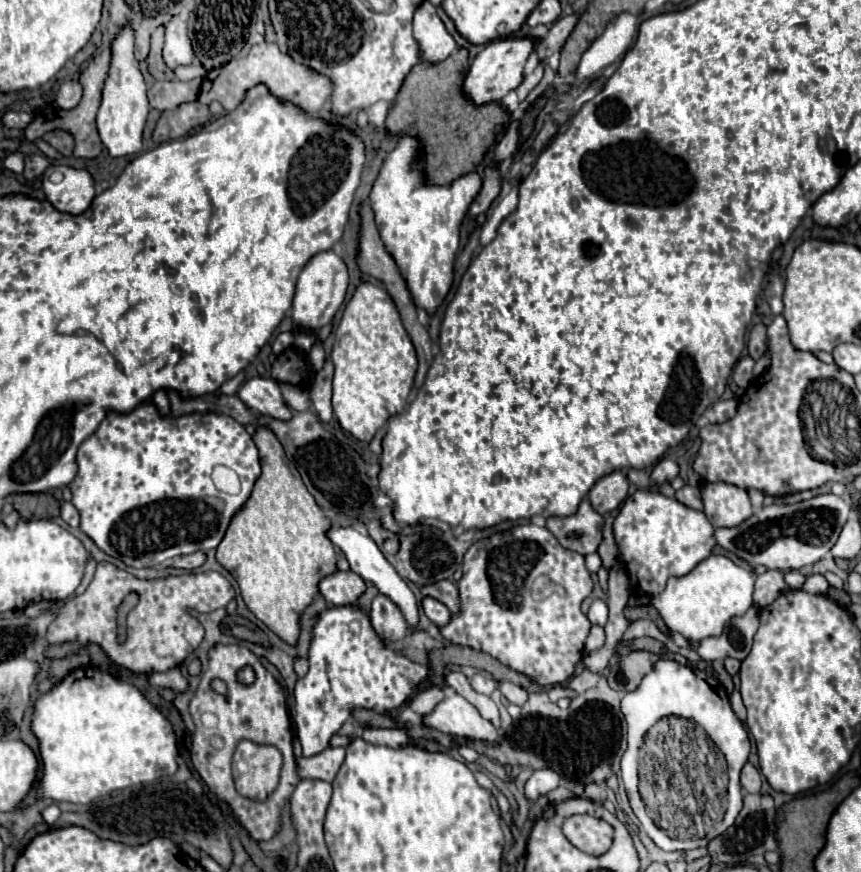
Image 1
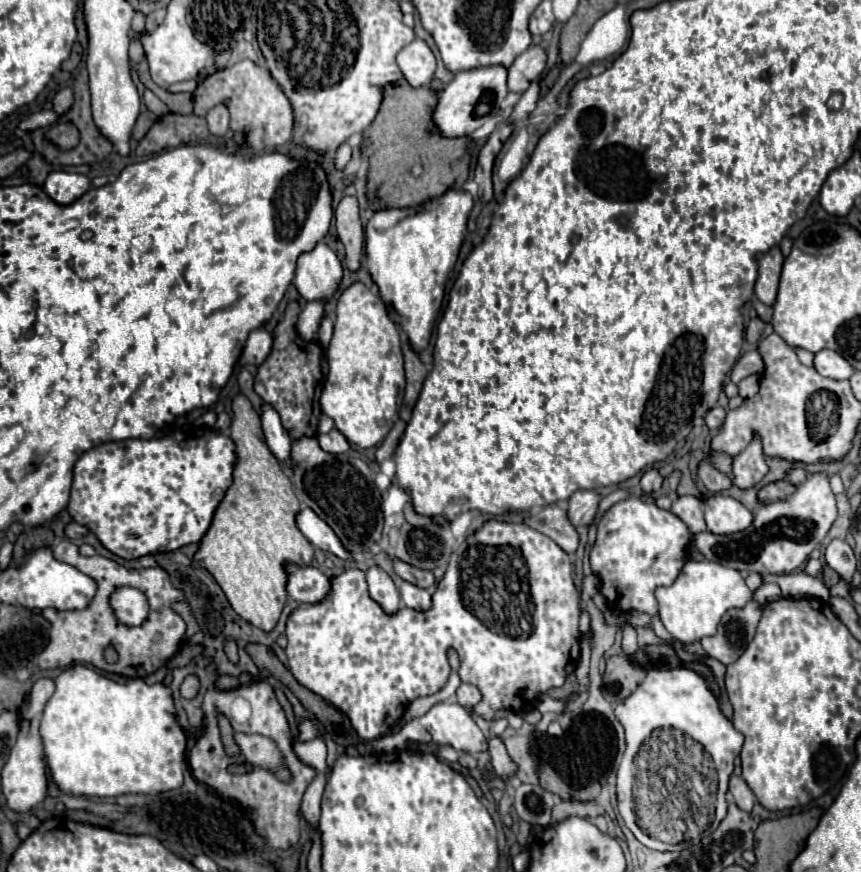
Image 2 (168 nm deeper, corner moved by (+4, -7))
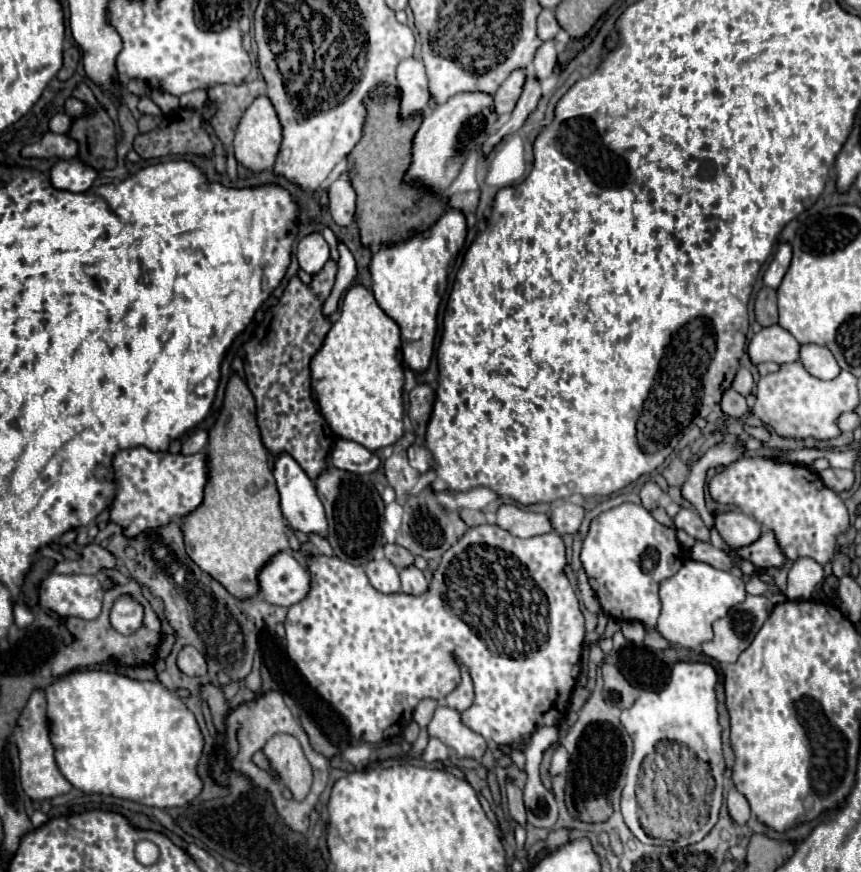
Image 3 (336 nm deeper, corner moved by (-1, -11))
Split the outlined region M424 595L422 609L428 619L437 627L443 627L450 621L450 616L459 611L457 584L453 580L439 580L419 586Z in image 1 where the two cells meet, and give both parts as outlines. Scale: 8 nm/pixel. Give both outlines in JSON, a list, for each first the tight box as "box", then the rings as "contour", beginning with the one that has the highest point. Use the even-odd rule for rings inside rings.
[{"box":[419,580,459,614],"contour":[[[439,580],[434,583],[419,586],[424,596],[434,597],[444,603],[451,614],[459,611],[459,598],[457,584],[453,580]]]},{"box":[422,596,451,627],"contour":[[[424,596],[422,601],[422,609],[428,619],[433,621],[437,627],[443,627],[450,621],[451,612],[448,607],[434,599],[434,597]]]}]

